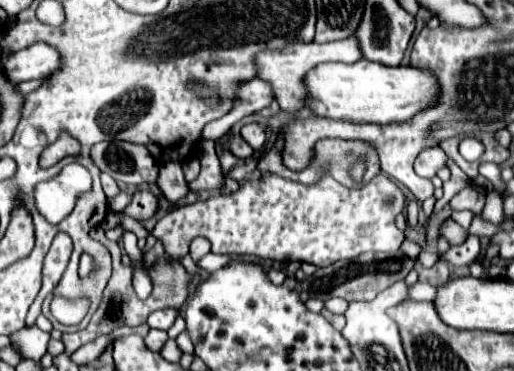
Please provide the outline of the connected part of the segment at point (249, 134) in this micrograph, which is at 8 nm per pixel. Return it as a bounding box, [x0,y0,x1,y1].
[242,123,266,149]

